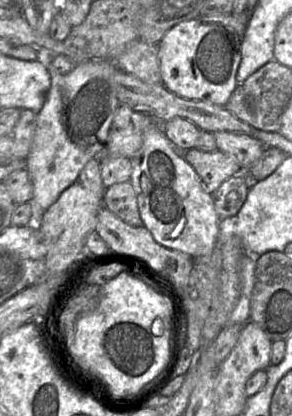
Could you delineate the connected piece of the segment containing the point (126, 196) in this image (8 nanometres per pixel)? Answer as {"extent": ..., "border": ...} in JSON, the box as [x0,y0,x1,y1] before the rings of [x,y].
{"extent":[102,181,143,227],"border":[[[130,181],[105,188],[102,205],[125,223],[134,227],[143,226],[136,195]]]}

